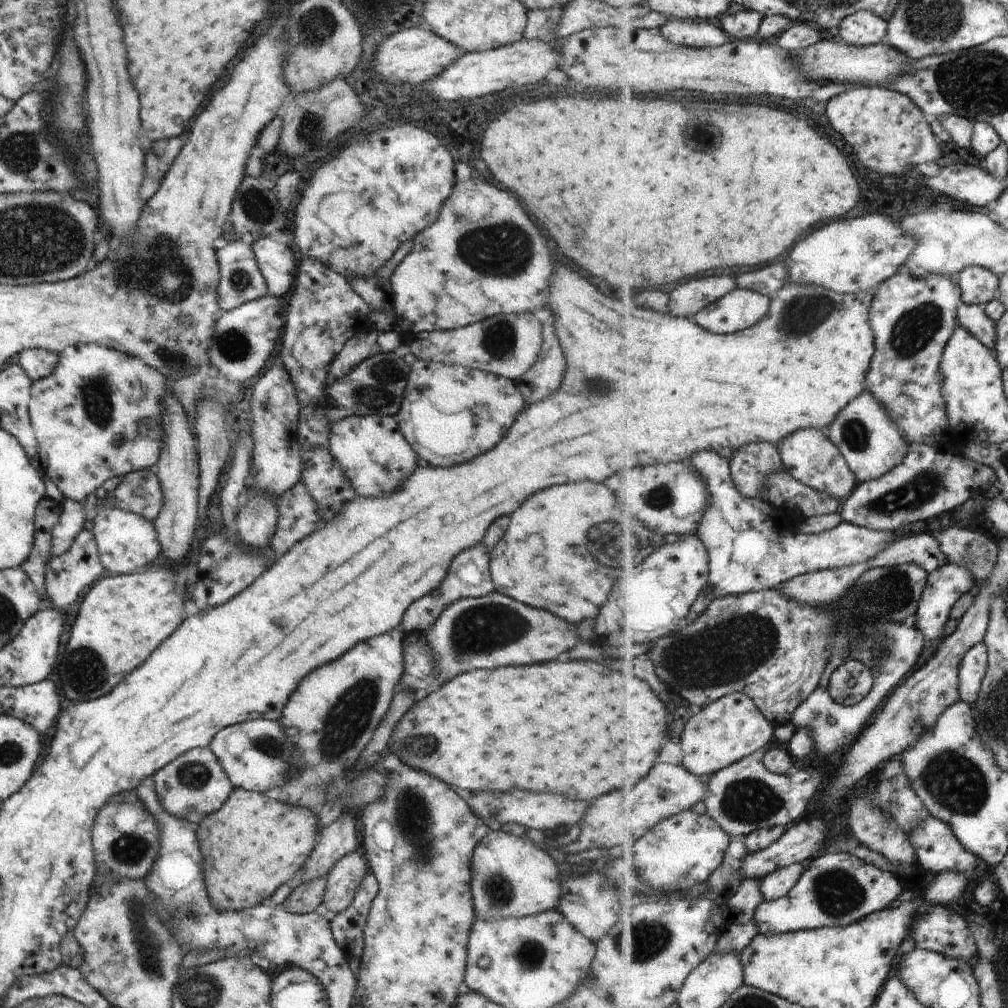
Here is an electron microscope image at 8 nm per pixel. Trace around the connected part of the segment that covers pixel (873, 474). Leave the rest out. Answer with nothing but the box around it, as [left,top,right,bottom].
[828,388,912,483]

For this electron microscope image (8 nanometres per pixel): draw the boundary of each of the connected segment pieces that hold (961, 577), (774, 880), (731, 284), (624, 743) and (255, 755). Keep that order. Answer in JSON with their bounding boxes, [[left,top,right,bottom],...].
[[914,563,978,640],[761,863,807,901],[670,276,737,319],[388,660,672,800],[208,719,296,794]]

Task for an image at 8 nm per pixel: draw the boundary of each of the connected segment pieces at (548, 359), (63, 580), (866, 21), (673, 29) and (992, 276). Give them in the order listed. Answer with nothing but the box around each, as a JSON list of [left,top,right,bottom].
[[516,310,566,405],[44,526,106,610],[839,11,889,45],[661,18,732,47],[958,267,1001,305]]

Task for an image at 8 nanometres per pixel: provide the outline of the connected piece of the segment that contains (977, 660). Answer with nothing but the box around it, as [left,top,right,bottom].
[961,642,989,703]

